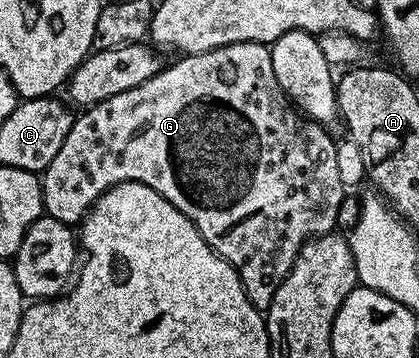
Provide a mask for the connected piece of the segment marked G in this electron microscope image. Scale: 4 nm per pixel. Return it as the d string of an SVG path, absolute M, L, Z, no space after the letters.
M240 42L176 60L151 76L147 84L119 92L119 96L111 96L111 100L103 100L74 117L63 148L40 175L44 213L76 227L113 186L120 182L147 184L175 204L193 221L209 247L230 262L253 307L268 311L301 246L321 234L334 233L333 225L345 202L337 146L330 131L294 109L279 88L266 43Z

